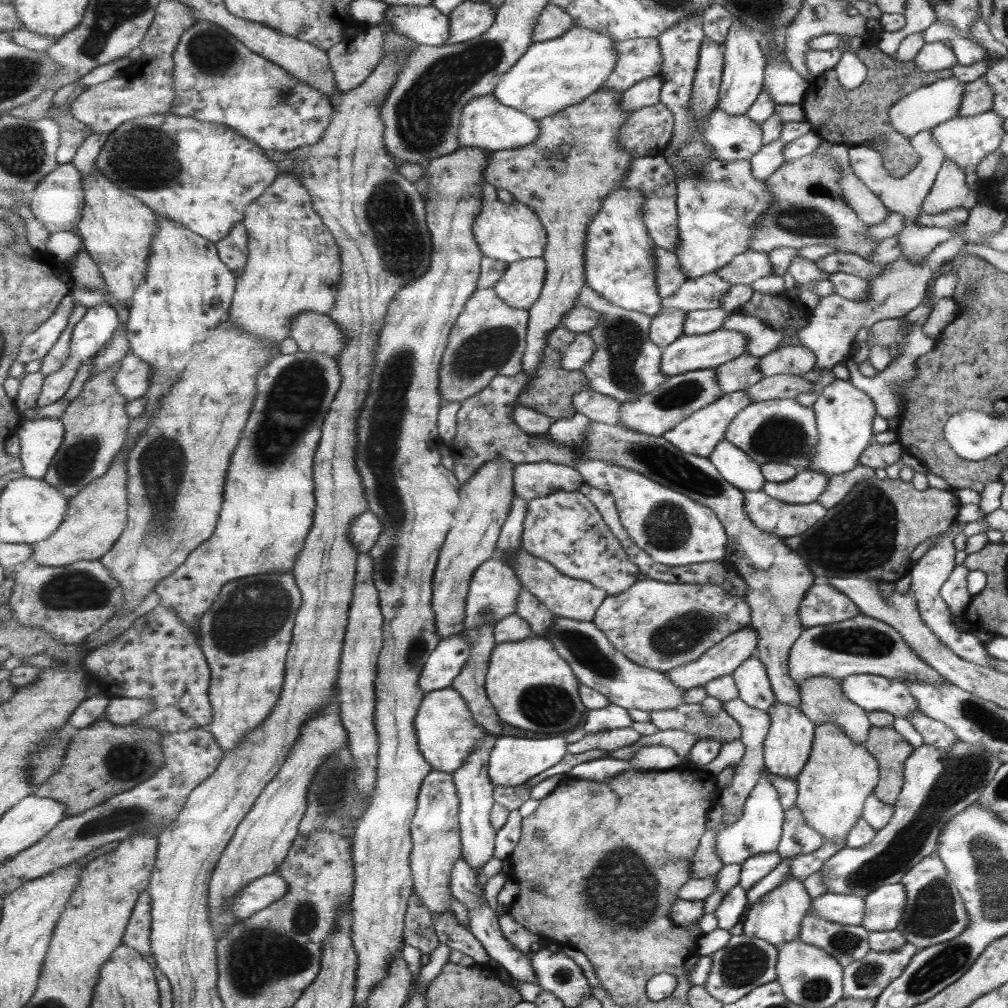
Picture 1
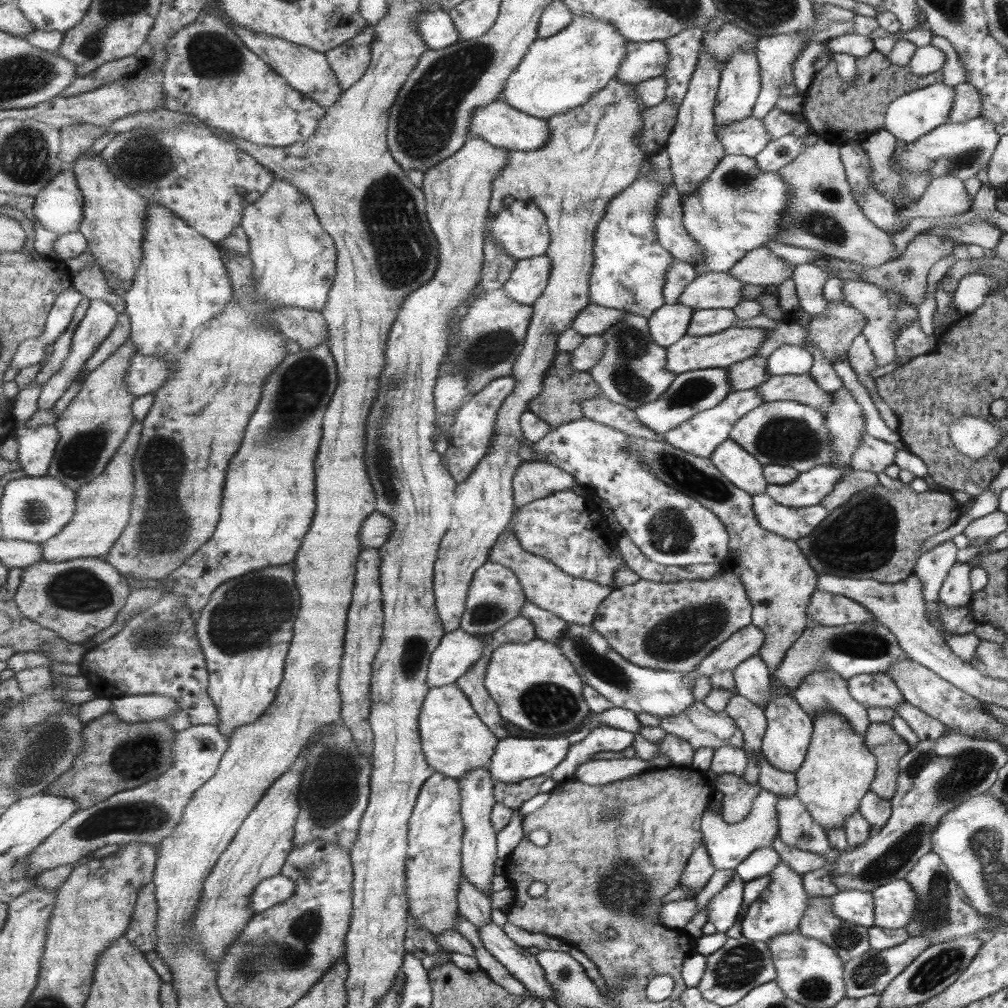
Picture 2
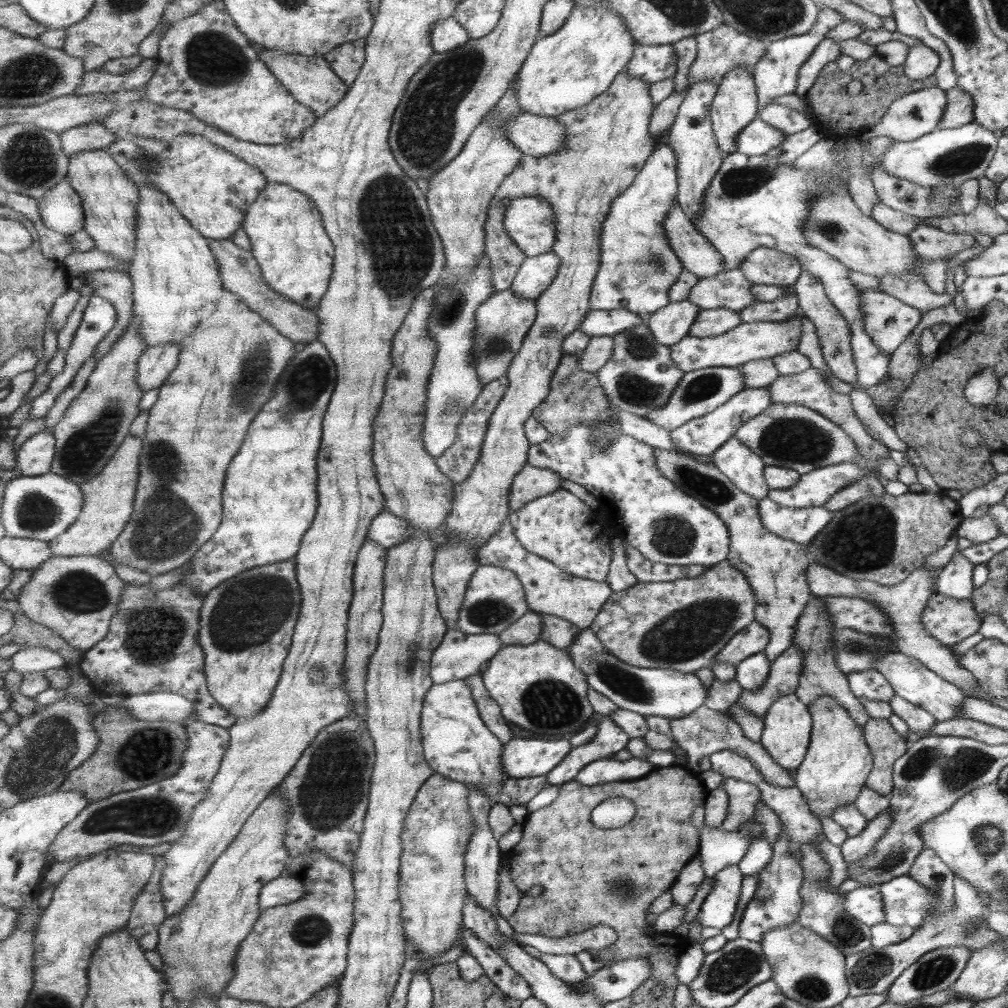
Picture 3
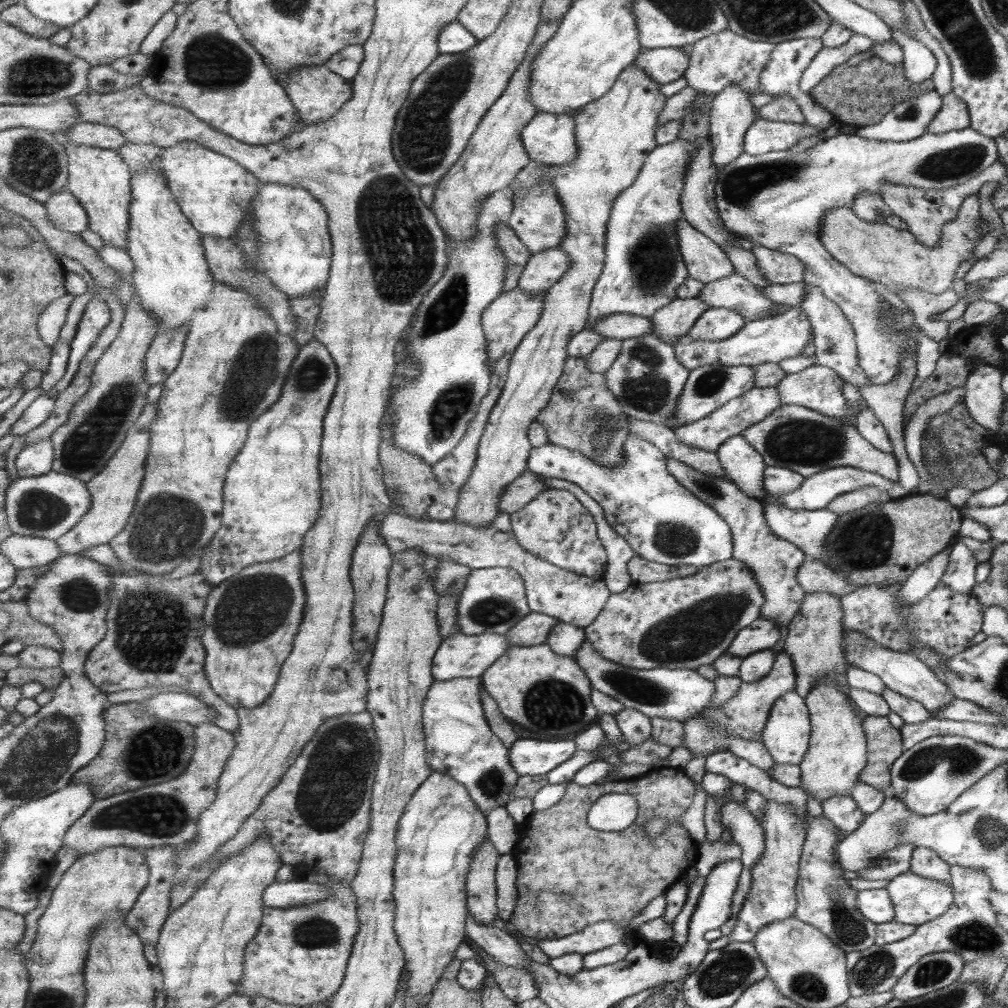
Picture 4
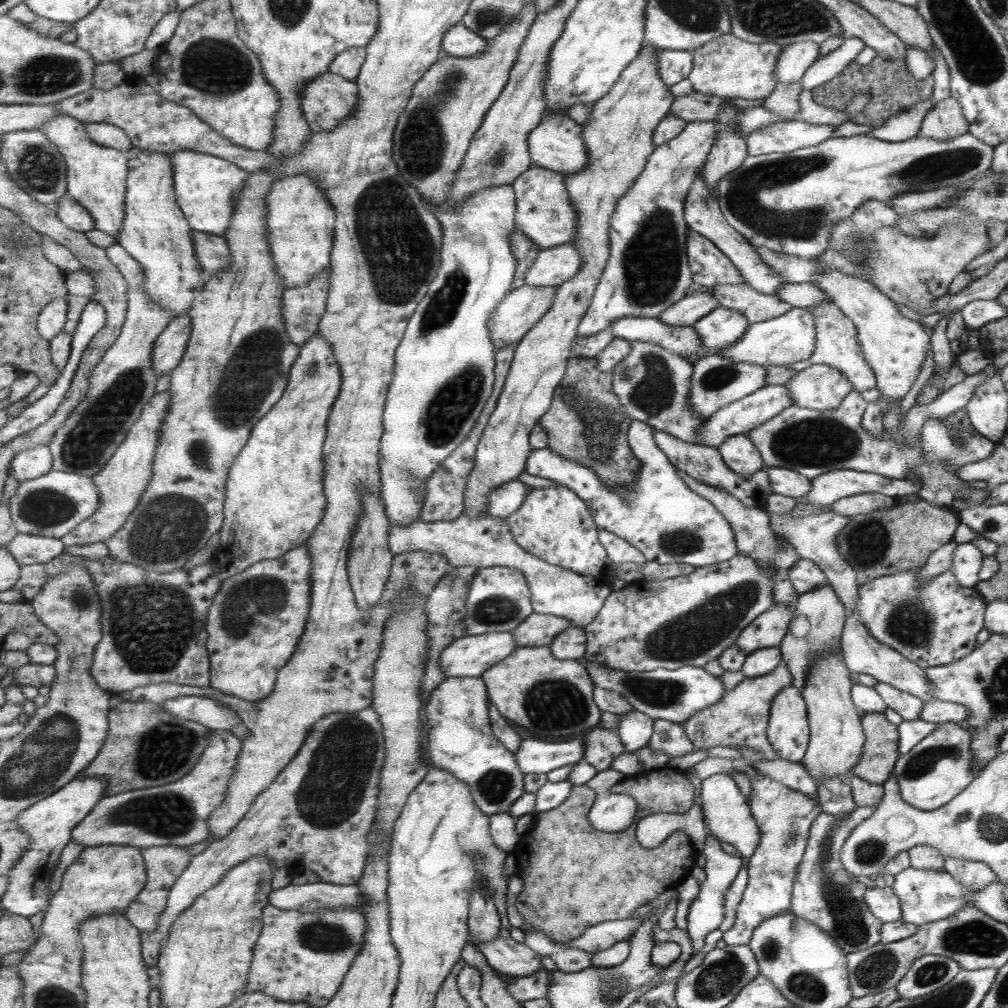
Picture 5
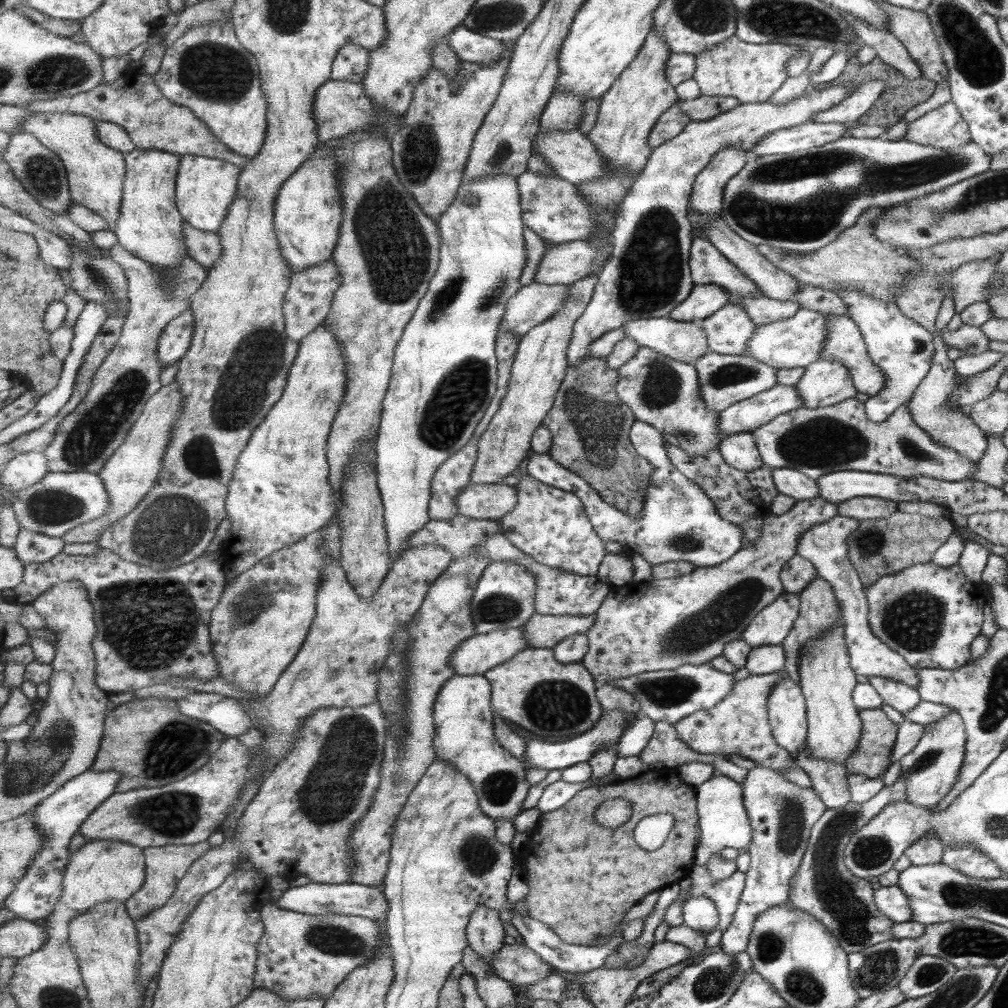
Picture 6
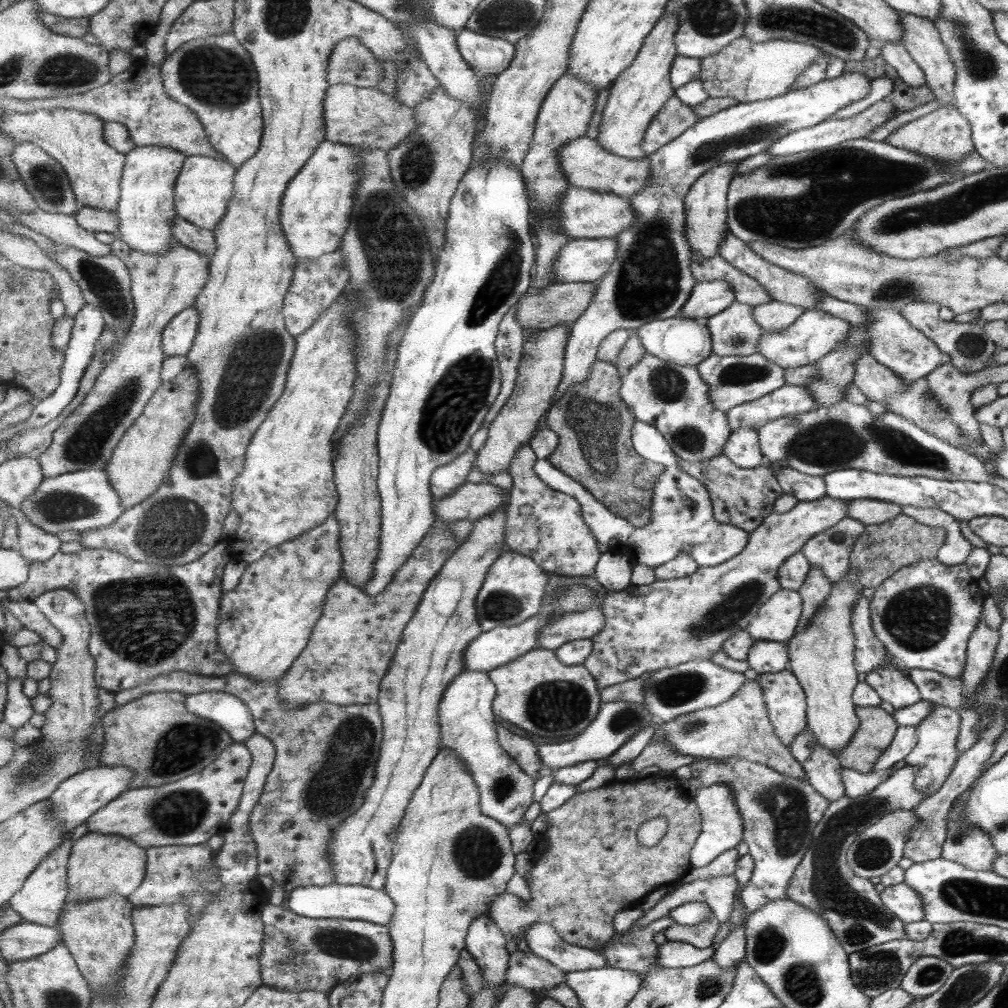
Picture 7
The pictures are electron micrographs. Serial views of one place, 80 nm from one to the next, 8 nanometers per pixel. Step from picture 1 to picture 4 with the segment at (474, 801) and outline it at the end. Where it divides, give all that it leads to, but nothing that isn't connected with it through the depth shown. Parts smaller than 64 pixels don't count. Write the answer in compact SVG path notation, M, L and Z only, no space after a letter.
M489 835L474 856L467 879L468 908L481 925L491 926L499 917L496 872L502 854Z

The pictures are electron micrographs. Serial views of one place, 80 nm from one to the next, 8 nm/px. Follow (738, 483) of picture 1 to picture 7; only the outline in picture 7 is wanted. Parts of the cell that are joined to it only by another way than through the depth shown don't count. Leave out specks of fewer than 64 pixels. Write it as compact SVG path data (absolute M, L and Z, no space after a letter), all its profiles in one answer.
M751 427L738 428L732 432L723 454L739 468L755 469L765 463L761 446L758 445L758 432Z

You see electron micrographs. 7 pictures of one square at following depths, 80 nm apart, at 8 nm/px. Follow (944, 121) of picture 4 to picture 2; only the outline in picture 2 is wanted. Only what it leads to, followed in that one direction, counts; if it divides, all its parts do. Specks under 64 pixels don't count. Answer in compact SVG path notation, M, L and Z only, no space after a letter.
M966 81L956 84L953 87L955 96L953 96L953 104L948 112L946 121L963 122L967 119L978 116L981 109L981 93Z

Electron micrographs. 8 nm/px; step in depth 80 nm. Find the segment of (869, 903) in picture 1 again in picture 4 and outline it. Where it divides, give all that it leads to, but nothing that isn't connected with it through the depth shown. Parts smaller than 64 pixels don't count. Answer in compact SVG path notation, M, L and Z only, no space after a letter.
M909 870L894 876L886 884L885 890L893 907L891 921L909 924L914 928L943 915L951 906L954 897L950 883L928 879Z

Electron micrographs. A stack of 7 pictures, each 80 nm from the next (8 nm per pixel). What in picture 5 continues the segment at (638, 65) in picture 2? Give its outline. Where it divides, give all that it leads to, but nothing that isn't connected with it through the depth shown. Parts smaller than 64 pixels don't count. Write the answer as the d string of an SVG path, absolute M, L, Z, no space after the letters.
M661 49L658 55L659 74L667 86L675 86L689 78L694 67L692 51Z

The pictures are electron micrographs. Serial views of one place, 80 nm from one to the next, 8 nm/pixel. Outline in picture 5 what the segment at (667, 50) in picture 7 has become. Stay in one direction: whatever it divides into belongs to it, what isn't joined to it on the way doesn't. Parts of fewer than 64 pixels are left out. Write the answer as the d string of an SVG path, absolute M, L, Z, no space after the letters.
M647 45L642 48L637 59L622 72L615 87L602 99L594 103L594 109L587 124L583 124L583 138L588 148L590 163L577 174L565 174L569 196L578 212L578 237L573 243L583 255L584 263L577 276L560 284L557 287L556 297L551 310L523 337L515 349L514 361L510 368L506 386L500 396L498 407L491 415L486 432L478 445L476 464L468 481L466 490L465 509L463 515L482 517L489 508L488 496L495 492L502 484L516 480L522 472L526 472L527 462L531 457L533 448L530 444L530 435L554 402L555 391L565 378L570 358L573 356L572 347L578 337L579 325L588 313L590 304L594 299L596 288L601 282L602 274L606 270L610 259L611 219L618 202L631 190L639 175L645 170L650 156L656 149L654 132L659 123L671 111L675 97L671 94L670 86L665 84L659 74L658 60L661 49Z

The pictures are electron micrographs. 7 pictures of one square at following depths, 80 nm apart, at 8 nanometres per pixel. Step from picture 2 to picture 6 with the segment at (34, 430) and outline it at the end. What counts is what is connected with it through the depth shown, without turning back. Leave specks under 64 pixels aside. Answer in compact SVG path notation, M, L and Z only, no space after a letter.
M45 452L18 455L1 472L1 489L10 488L14 490L15 496L19 497L22 490L41 483L49 472L49 459Z

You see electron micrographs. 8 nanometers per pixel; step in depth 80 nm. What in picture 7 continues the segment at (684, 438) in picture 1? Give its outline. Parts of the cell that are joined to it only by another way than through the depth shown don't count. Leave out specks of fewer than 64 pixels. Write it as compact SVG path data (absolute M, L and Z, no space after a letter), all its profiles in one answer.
M783 385L769 394L732 408L728 414L732 432L738 428L751 427L755 431L762 424L782 416L791 416L815 410L818 402L804 386Z

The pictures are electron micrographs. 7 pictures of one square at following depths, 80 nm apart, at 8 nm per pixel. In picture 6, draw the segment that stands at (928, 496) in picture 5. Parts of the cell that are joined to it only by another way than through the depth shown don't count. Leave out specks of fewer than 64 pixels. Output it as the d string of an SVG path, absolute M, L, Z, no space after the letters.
M947 292L940 301L935 316L934 325L936 332L931 334L931 340L934 346L931 364L925 376L919 381L919 384L913 391L911 398L907 402L907 406L913 424L922 428L923 432L931 437L931 440L935 444L939 444L941 448L949 448L949 450L957 452L957 455L961 455L975 464L977 460L980 460L981 455L985 454L985 448L987 448L986 436L972 421L968 413L957 407L944 407L944 404L948 402L948 398L953 394L953 391L959 385L963 385L963 382L968 379L968 377L959 377L956 375L953 361L947 359L947 348L945 348L942 336L940 335L942 328L949 322L953 314L954 306L951 292Z

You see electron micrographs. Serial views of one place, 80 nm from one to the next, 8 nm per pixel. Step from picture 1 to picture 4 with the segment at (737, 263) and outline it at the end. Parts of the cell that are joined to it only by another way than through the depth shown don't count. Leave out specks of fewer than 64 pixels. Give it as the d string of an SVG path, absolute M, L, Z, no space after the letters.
M755 245L752 251L756 256L758 271L770 284L802 282L804 266L796 256L769 250L759 245Z

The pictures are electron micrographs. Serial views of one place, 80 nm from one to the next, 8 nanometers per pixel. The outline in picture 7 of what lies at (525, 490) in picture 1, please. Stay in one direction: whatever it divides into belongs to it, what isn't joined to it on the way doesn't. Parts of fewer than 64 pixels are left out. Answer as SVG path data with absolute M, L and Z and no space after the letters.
M465 483L456 490L455 494L447 496L442 503L436 504L434 511L435 517L441 520L476 521L505 510L510 502L510 492L495 484Z

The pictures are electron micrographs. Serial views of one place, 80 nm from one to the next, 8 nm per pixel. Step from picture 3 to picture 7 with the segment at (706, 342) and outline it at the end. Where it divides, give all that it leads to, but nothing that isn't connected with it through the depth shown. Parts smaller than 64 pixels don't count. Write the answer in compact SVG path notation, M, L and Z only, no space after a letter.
M804 310L793 323L778 332L764 332L758 342L758 353L781 368L795 368L814 364L828 352L842 344L848 331L848 322L820 310Z

